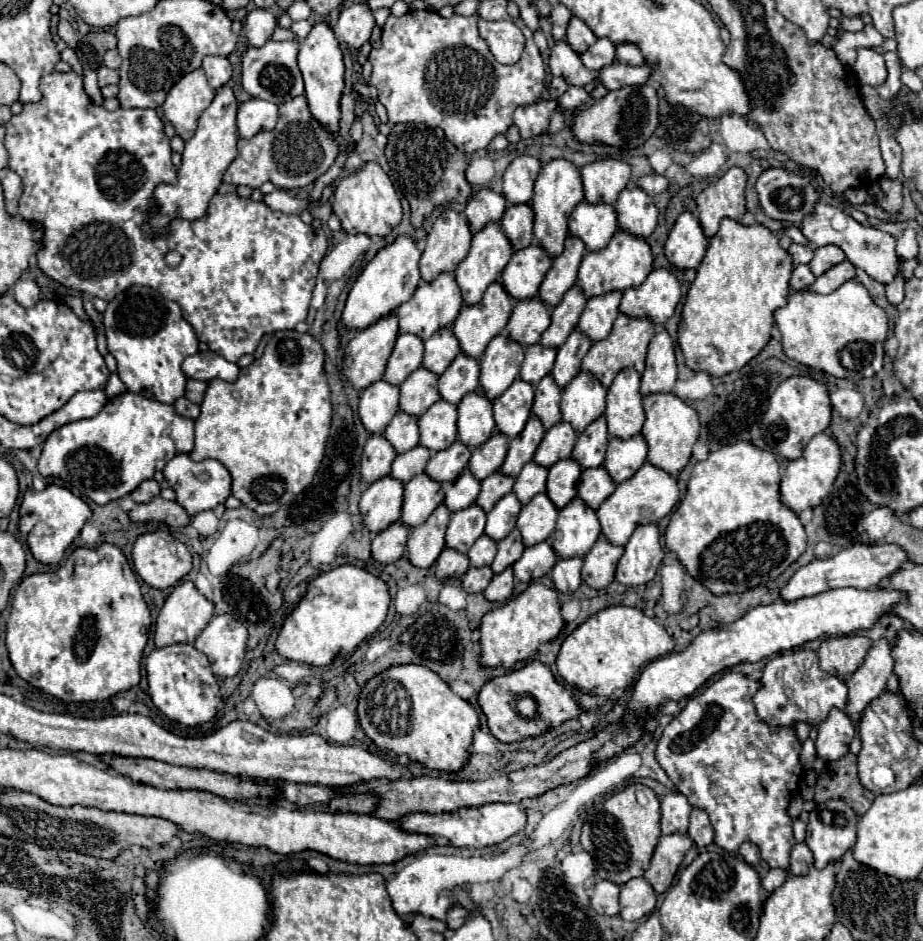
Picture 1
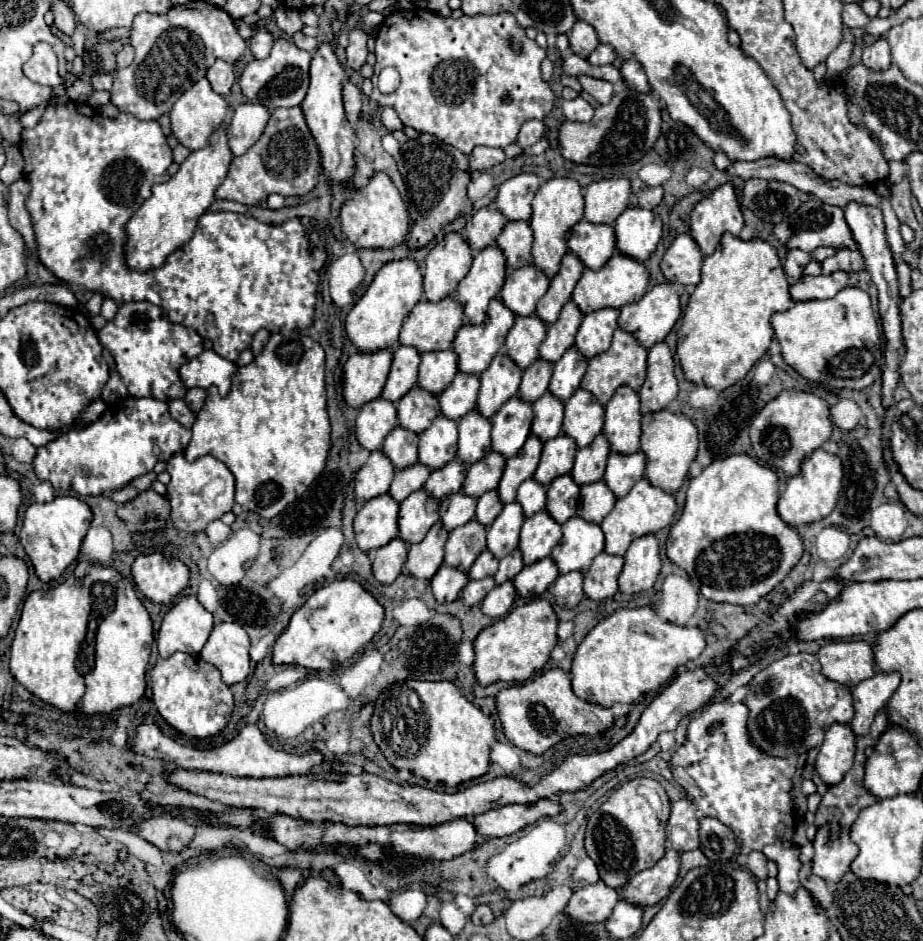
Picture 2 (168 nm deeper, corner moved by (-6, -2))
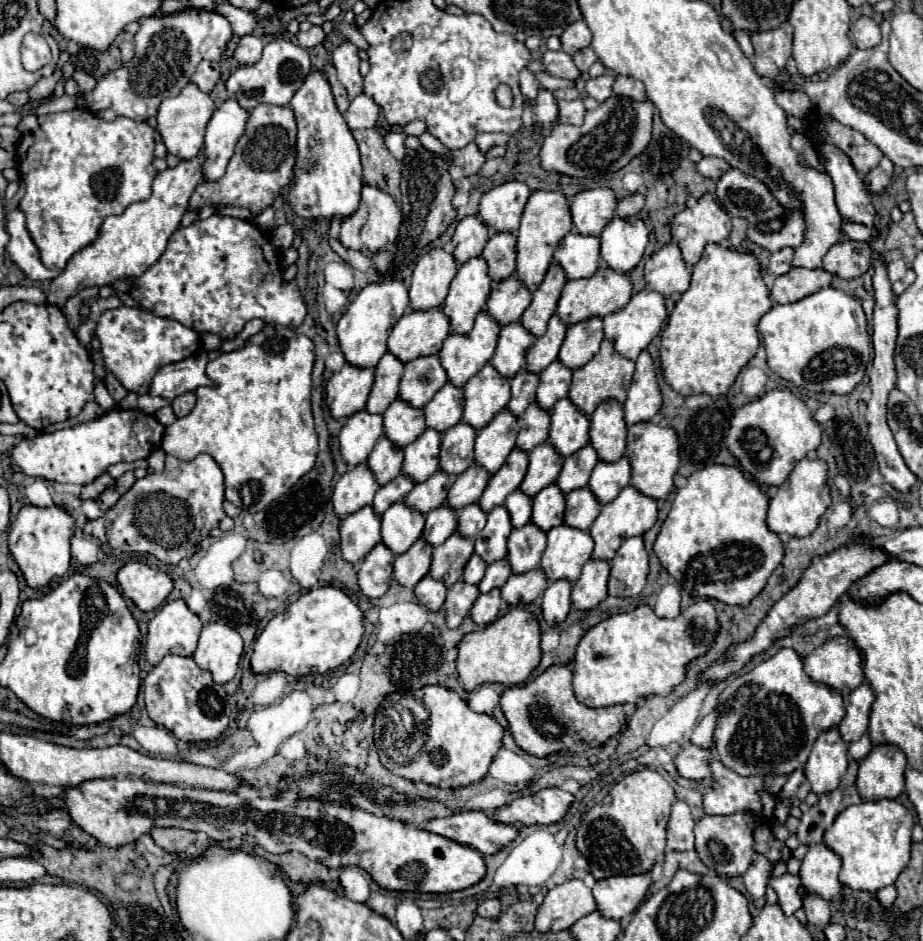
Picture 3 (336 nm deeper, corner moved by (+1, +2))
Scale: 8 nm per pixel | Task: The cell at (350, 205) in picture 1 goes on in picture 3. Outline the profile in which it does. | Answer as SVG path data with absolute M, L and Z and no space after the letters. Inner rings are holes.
M364 185L362 187L362 199L358 209L340 221L340 243L350 249L370 249L378 251L386 243L392 243L398 237L398 227L402 223L402 211L394 203L394 199L384 191L374 185Z

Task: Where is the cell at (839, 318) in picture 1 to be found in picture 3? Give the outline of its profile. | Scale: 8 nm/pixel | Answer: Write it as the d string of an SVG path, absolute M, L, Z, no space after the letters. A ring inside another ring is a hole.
M826 287L796 303L774 305L760 319L758 333L768 353L768 367L782 379L816 393L850 393L864 379L866 365L872 359L860 299L834 287Z

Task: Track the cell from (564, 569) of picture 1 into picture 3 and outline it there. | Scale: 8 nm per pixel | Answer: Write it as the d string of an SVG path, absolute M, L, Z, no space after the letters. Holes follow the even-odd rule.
M566 579L552 581L546 587L546 591L542 595L542 613L544 613L544 619L548 621L548 625L554 625L554 623L560 623L566 619L570 605L572 605L570 591L572 591L572 585Z

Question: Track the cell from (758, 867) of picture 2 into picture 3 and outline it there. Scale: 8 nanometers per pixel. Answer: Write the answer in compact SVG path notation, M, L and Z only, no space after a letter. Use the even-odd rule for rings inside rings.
M754 853L750 867L742 875L744 877L744 885L746 885L748 893L756 899L758 907L762 907L766 903L764 891L766 891L766 885L768 885L770 871L772 871L772 865L766 861L766 857L760 855L760 853Z

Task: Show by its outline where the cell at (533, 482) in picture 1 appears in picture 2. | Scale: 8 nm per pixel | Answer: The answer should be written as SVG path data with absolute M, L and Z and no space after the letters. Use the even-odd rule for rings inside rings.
M529 479L519 487L515 501L521 505L525 517L533 517L533 513L539 513L541 509L545 509L545 501L547 501L545 487Z

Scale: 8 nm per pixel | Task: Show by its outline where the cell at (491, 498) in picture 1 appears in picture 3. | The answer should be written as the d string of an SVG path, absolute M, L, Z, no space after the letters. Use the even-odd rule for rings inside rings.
M478 503L466 505L458 511L458 533L462 533L464 537L476 537L484 525L486 525L486 511L482 511L482 507Z

